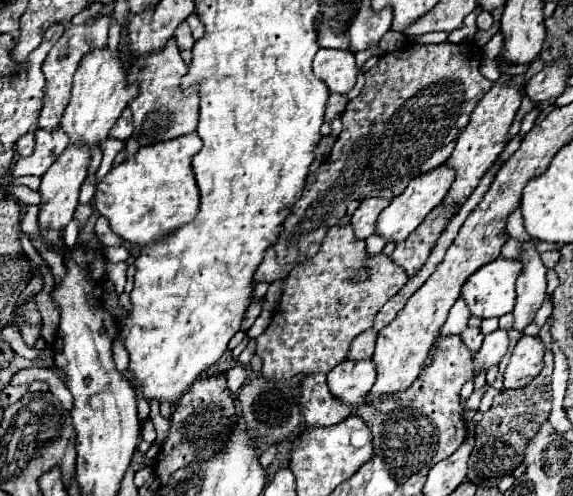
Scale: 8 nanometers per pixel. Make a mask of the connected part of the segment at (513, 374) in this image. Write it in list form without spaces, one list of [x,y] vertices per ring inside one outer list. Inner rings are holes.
[[[523,335],[515,345],[511,359],[507,363],[503,375],[503,387],[517,389],[529,385],[543,369],[543,353],[545,353],[545,345],[539,337]]]

